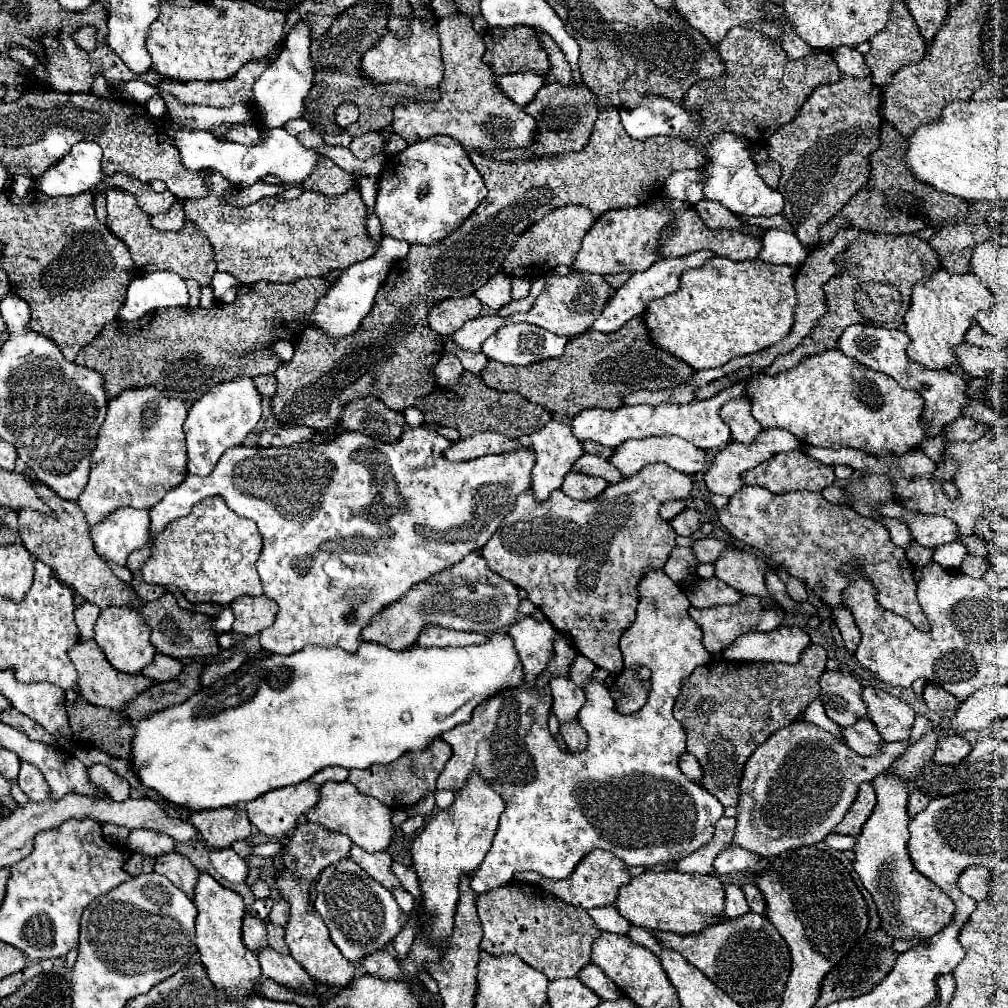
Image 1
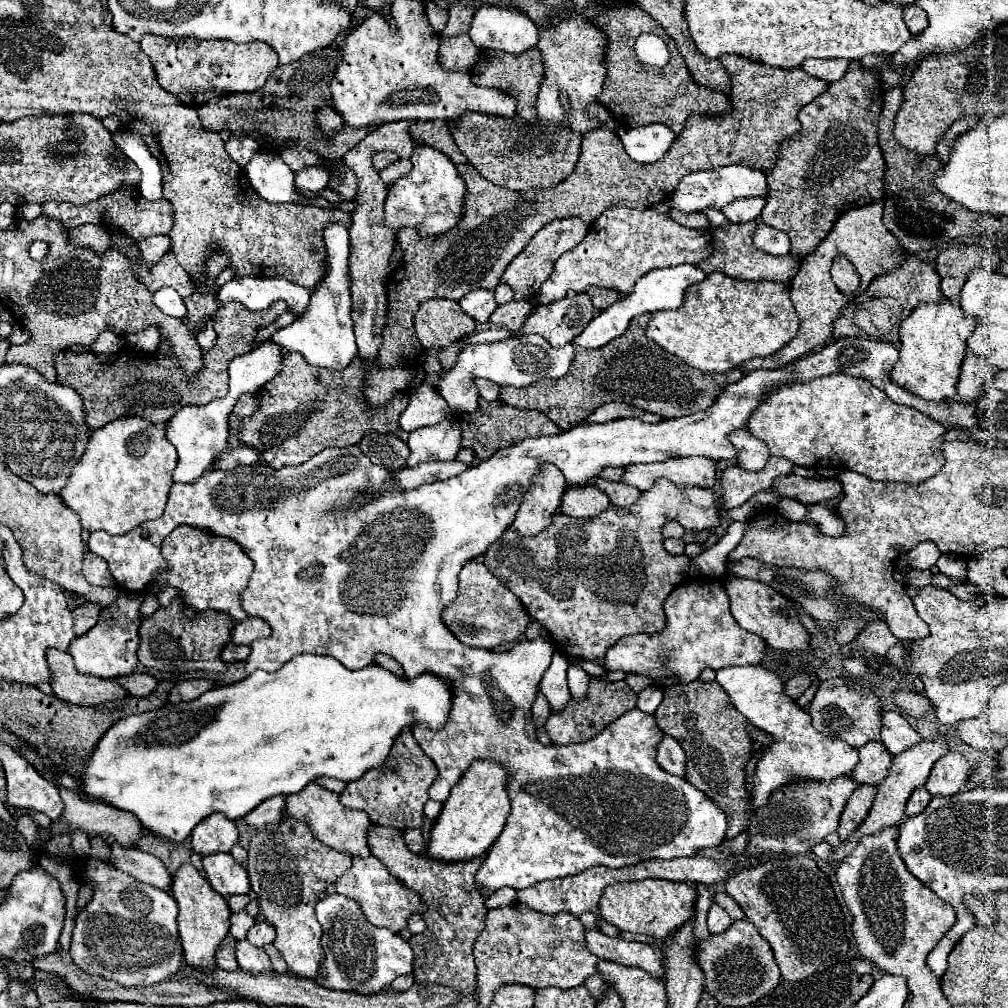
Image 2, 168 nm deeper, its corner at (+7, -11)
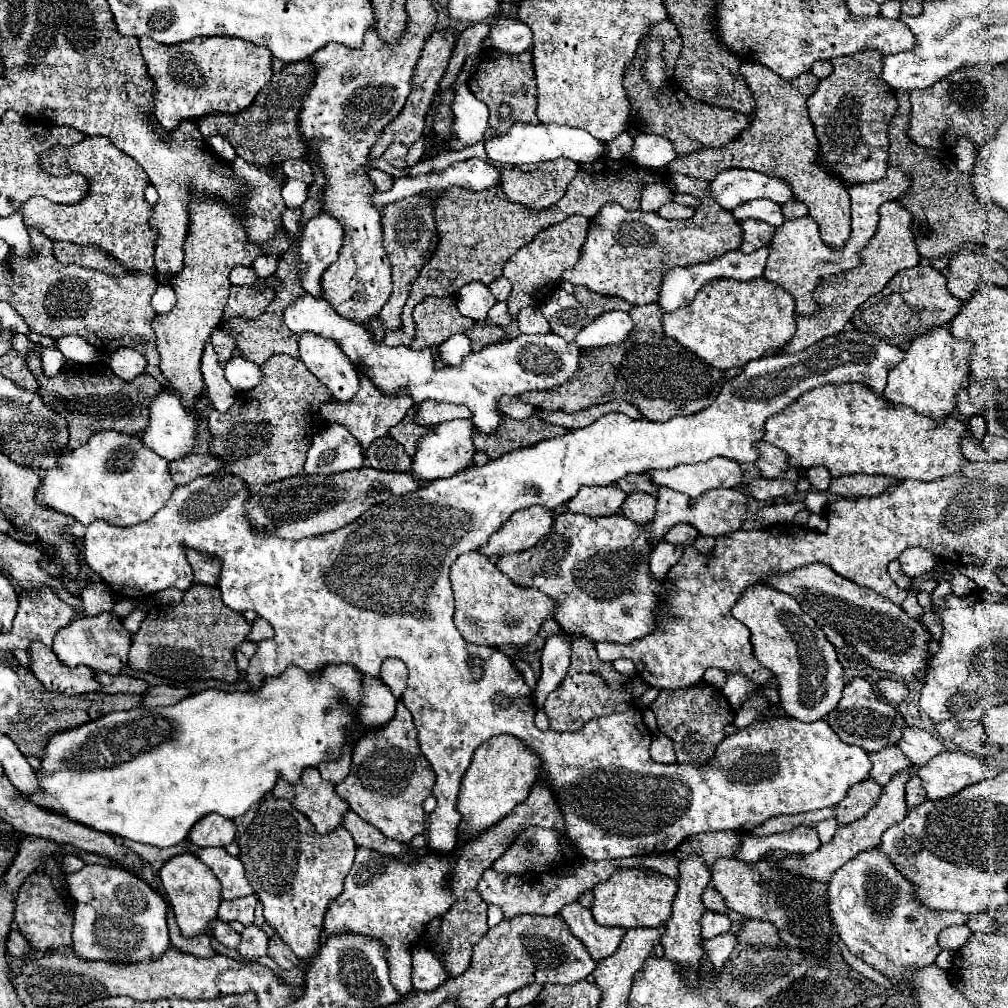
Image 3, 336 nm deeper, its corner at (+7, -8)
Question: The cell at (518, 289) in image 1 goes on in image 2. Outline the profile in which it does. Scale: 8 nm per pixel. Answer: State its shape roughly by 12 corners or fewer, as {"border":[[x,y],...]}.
{"border":[[505,283],[495,289],[499,305],[513,301],[513,291]]}

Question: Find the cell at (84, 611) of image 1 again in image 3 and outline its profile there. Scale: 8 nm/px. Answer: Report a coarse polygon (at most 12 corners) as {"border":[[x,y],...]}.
{"border":[[99,582],[81,592],[81,614],[113,610],[111,588]]}

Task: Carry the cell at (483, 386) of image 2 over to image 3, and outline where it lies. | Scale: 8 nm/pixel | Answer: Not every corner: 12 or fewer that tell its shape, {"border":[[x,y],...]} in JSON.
{"border":[[501,396],[499,408],[517,420],[535,412],[523,404],[515,396]]}

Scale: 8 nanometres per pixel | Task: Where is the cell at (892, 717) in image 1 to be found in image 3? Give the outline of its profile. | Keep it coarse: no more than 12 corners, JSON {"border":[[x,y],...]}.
{"border":[[905,728],[897,746],[917,768],[945,750],[933,734]]}

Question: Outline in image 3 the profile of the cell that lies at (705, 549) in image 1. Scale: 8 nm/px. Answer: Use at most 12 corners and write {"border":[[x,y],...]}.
{"border":[[807,564],[763,580],[905,682],[929,632],[891,600]]}

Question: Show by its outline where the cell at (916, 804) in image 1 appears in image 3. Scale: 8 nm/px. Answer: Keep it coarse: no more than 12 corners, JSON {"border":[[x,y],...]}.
{"border":[[919,776],[905,784],[907,806],[923,804],[927,800]]}

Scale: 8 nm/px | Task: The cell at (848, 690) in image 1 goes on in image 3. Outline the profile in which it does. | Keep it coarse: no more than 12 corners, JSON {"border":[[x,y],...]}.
{"border":[[865,678],[843,688],[825,722],[877,752],[901,740],[903,716]]}

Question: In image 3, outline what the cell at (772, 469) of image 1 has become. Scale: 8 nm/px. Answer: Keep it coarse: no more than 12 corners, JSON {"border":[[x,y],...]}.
{"border":[[889,476],[831,478],[829,492],[843,498],[877,496],[899,480]]}

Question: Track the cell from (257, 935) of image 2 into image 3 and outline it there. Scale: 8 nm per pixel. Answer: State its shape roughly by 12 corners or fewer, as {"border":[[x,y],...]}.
{"border":[[255,924],[241,932],[237,952],[247,960],[265,956],[269,936]]}

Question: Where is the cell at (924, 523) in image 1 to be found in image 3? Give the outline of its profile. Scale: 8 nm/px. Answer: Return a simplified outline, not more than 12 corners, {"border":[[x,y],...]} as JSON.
{"border":[[907,548],[901,570],[917,578],[933,570],[939,560],[925,548]]}

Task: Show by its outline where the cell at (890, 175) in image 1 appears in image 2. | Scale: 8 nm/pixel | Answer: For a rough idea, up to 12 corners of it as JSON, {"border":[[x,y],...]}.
{"border":[[901,87],[885,93],[883,223],[913,255],[993,233],[995,215],[947,199],[943,163],[893,137]]}

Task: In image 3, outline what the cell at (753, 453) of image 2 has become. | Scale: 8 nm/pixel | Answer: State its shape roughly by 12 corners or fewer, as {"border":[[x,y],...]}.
{"border":[[765,440],[757,442],[755,466],[761,476],[781,476],[787,454]]}

